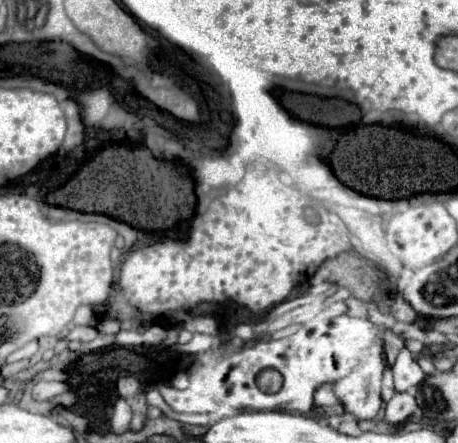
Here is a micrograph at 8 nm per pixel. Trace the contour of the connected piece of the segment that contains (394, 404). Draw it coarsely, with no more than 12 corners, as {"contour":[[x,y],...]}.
{"contour":[[397,392],[385,410],[391,424],[403,424],[417,410],[415,396]]}

